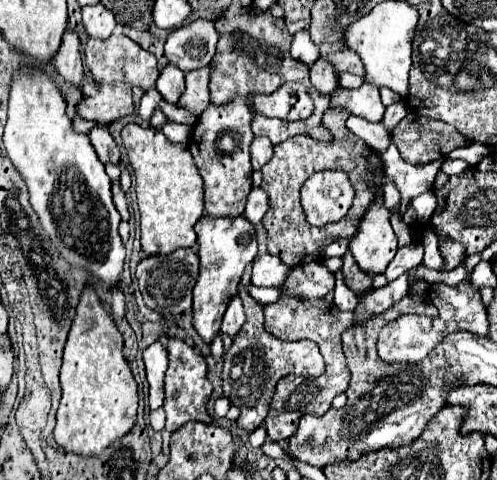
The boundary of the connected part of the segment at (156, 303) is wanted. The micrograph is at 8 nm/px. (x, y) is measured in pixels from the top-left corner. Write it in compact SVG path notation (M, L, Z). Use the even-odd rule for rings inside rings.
M181 248L167 256L149 256L137 264L137 282L143 302L161 316L179 316L185 308L191 308L191 292L199 274L199 258L195 250Z

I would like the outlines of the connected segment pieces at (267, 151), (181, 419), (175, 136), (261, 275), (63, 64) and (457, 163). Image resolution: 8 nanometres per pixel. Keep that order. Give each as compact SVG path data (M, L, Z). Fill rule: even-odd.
M255 138L251 144L253 170L261 170L273 158L273 144L269 138Z
M169 340L169 370L165 376L165 412L167 412L167 430L175 432L189 420L199 420L203 424L211 424L211 416L207 412L207 402L213 394L213 386L207 378L207 362L194 347L183 340Z
M165 122L163 128L165 136L171 140L171 142L189 142L189 136L191 136L191 128L189 126L183 126L183 124L173 124L173 122Z
M259 254L253 262L251 282L255 286L273 286L279 288L283 284L283 274L287 274L287 266L279 262L279 258L271 254Z
M67 28L59 46L59 52L55 54L55 68L57 72L71 84L81 88L83 78L83 64L81 64L81 40L79 34L73 28Z
M445 160L443 166L441 166L441 170L447 172L447 174L451 174L451 176L461 174L461 172L467 170L467 168L469 168L469 164L467 164L465 160Z

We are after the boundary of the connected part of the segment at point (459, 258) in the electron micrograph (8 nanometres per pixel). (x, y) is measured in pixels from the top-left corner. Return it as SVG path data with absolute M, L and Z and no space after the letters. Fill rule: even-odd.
M445 238L443 242L439 240L439 252L443 256L443 270L445 272L455 270L459 264L463 264L467 260L467 252L463 250L463 244L449 240L449 238Z

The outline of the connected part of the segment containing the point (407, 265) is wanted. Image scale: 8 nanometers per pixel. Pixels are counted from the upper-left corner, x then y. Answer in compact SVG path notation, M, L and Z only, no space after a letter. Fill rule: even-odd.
M421 242L411 243L409 246L397 250L397 254L385 271L385 276L391 282L422 262L423 244Z

